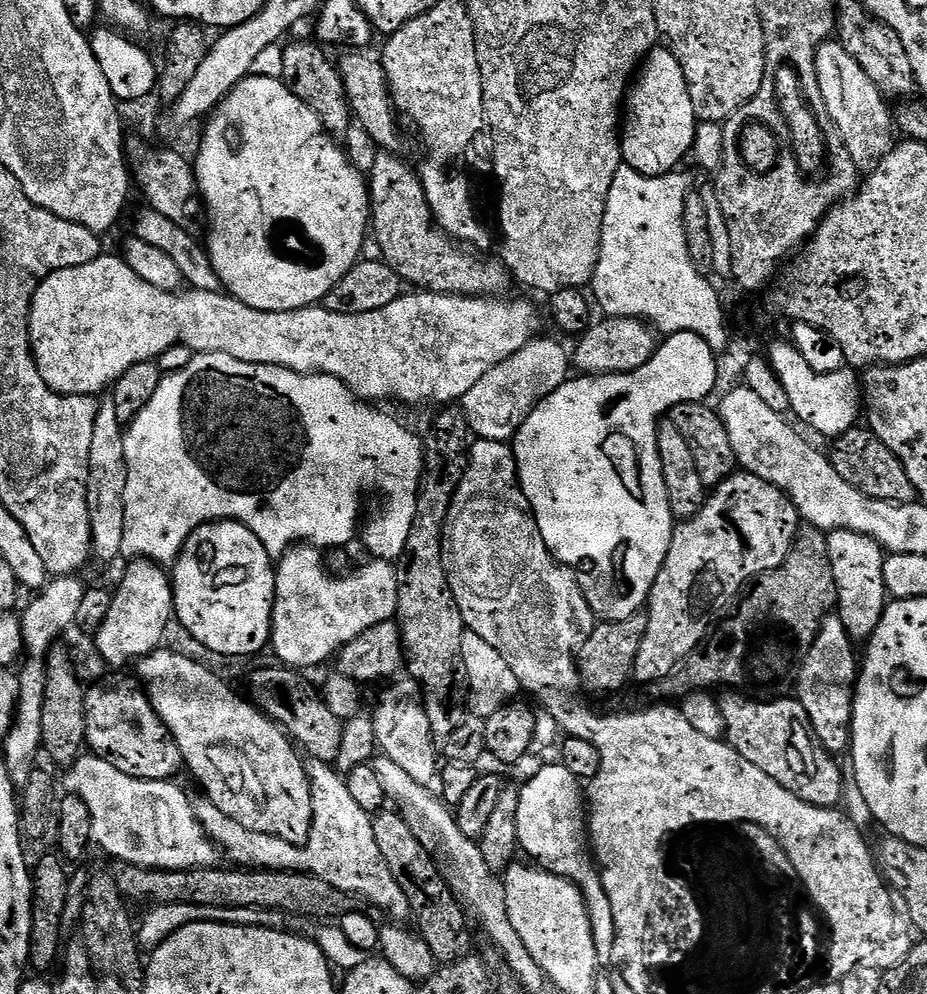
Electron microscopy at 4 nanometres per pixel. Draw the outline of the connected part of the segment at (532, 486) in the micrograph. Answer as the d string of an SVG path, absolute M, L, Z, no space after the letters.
M673 332L668 340L659 345L655 354L642 366L633 372L623 372L617 376L585 376L577 375L575 378L565 380L558 390L554 390L542 403L526 418L526 422L516 432L514 437L514 451L516 453L516 474L520 478L520 489L524 491L532 512L536 515L538 530L552 551L552 555L566 568L576 573L576 581L580 584L582 594L586 598L593 617L601 621L625 620L635 612L641 611L647 605L648 596L652 592L654 582L664 565L666 554L670 550L670 538L674 527L674 517L670 510L670 502L666 494L666 482L662 478L662 462L658 458L658 438L656 431L661 420L671 413L674 406L682 402L704 402L708 395L716 388L716 360L717 353L706 346L706 342L693 332Z

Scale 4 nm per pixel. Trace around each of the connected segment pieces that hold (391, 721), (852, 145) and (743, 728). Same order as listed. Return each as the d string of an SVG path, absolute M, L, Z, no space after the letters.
M404 678L404 681L401 684L393 683L391 686L393 688L388 688L384 693L380 696L380 705L377 706L376 712L374 711L374 730L376 731L376 743L378 745L379 751L383 753L383 755L388 756L390 758L390 762L394 762L395 765L399 766L400 769L406 770L406 774L410 774L410 778L414 782L418 782L419 784L428 786L433 783L437 779L438 776L438 767L436 768L436 756L438 760L438 748L436 748L432 743L434 743L434 737L432 735L432 731L430 730L430 718L426 718L426 710L424 709L424 698L420 694L420 686L416 683L415 680L411 678Z
M825 42L816 52L816 73L818 90L822 90L819 103L828 111L828 116L848 151L847 159L853 165L861 164L864 170L879 164L880 159L894 147L894 116L884 93L874 82L870 82L866 70L862 70L862 66L858 66L858 62L846 54L839 42Z
M744 696L719 697L722 718L724 719L724 736L727 743L735 748L736 753L746 762L758 766L762 774L774 778L778 786L790 790L802 802L819 808L836 808L844 799L844 783L837 757L827 752L816 739L808 722L808 715L800 701L795 698L767 698L768 700L747 700Z

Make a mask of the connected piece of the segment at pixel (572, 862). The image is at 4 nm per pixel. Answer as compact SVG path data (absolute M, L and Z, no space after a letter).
M559 762L548 764L540 768L528 780L528 785L520 788L520 801L518 802L518 838L519 847L528 856L533 856L539 867L545 872L552 872L563 880L571 882L579 887L584 901L588 904L588 917L592 923L592 937L594 938L594 950L601 962L612 960L614 950L614 914L610 910L610 898L604 889L604 883L600 880L597 865L594 863L593 853L590 851L590 837L587 827L582 826L582 784L576 779L566 766Z

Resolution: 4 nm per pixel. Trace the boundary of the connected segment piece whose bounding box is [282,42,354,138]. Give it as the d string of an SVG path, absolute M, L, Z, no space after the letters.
M311 42L312 44L288 44L285 43L283 45L284 53L282 54L282 79L284 85L288 87L289 90L293 92L298 98L302 98L302 102L306 102L306 106L310 106L310 110L314 110L314 114L318 114L318 118L322 122L322 126L324 127L325 132L331 134L333 137L340 138L340 135L343 134L344 131L347 130L348 127L353 127L354 117L352 115L352 107L348 104L348 99L346 98L346 94L344 93L344 83L342 82L342 78L340 77L339 67L335 63L332 64L328 61L328 56L323 47L319 43Z

